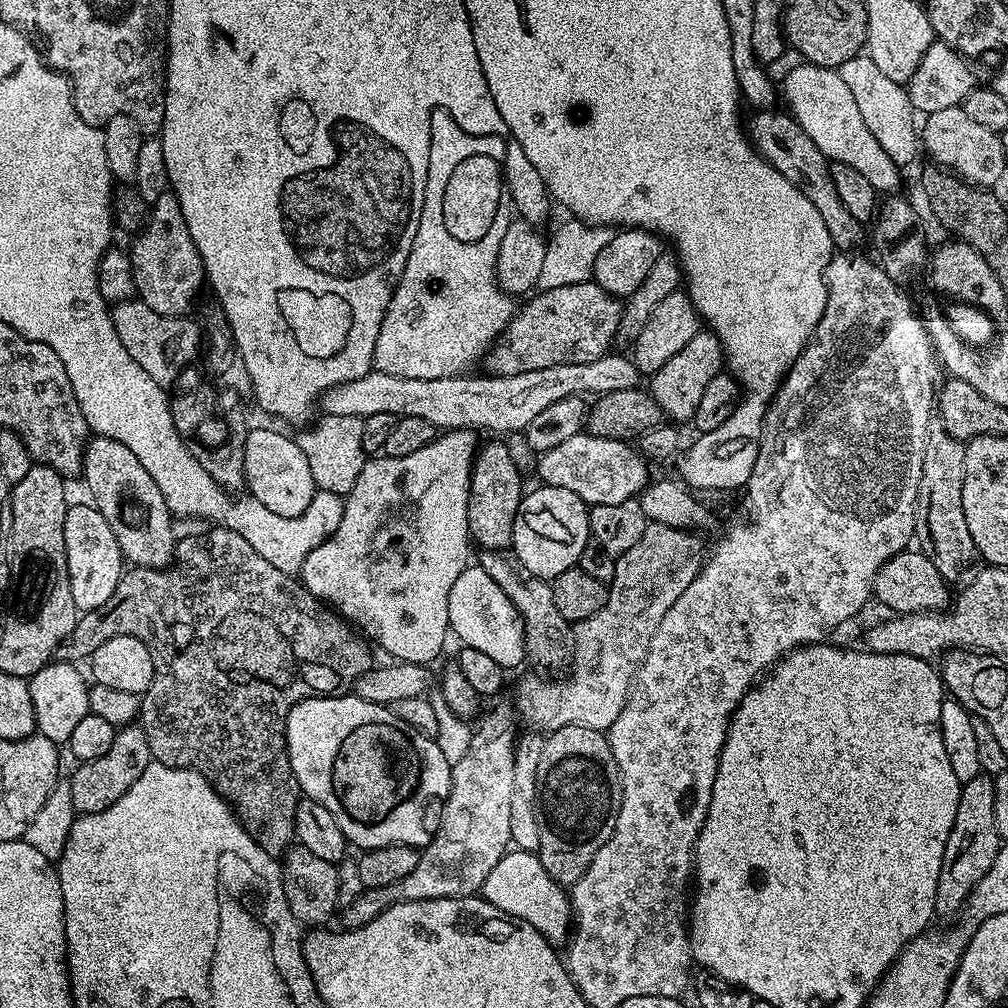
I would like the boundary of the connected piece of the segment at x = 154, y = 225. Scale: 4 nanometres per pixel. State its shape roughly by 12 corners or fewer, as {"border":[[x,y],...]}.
{"border":[[172,191],[150,205],[128,252],[136,296],[191,313],[202,258]]}

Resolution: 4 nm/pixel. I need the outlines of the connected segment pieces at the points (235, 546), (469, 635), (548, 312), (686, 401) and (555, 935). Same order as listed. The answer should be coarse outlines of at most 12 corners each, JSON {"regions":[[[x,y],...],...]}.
{"regions":[[[242,534],[177,539],[55,659],[133,636],[138,717],[266,854],[302,799],[286,720],[369,641]],[[479,566],[450,586],[448,627],[512,670],[524,620]],[[591,279],[540,290],[488,349],[491,375],[594,362],[623,303]],[[701,330],[651,373],[669,421],[691,422],[725,364],[719,338]],[[505,852],[482,899],[553,946],[574,924],[565,885],[537,853]]]}

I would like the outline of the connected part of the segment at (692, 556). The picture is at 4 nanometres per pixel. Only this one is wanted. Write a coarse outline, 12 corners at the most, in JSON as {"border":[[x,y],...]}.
{"border":[[649,522],[618,557],[606,606],[575,621],[576,673],[528,676],[533,729],[607,733],[706,556]]}

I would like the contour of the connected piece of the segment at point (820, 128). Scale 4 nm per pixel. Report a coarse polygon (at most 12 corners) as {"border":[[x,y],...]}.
{"border":[[834,68],[785,74],[782,100],[829,161],[895,193],[901,169]]}

